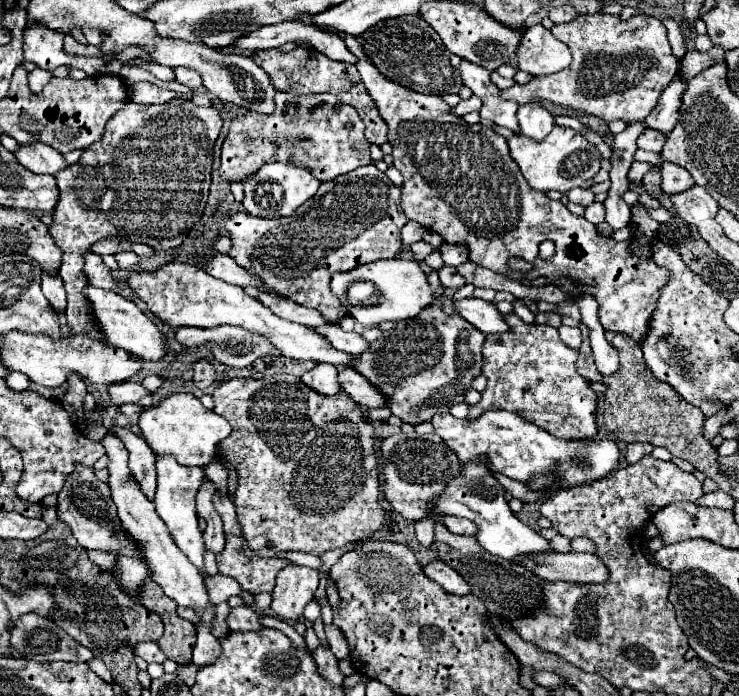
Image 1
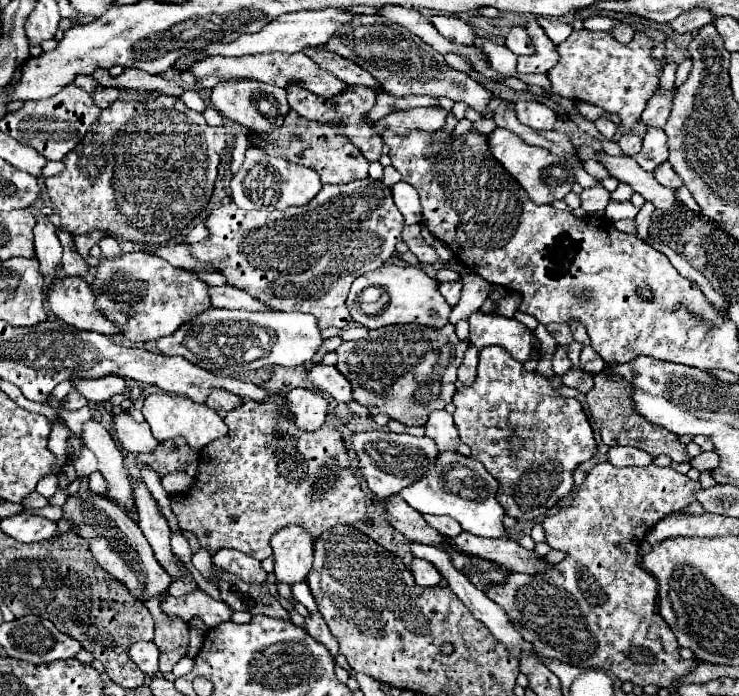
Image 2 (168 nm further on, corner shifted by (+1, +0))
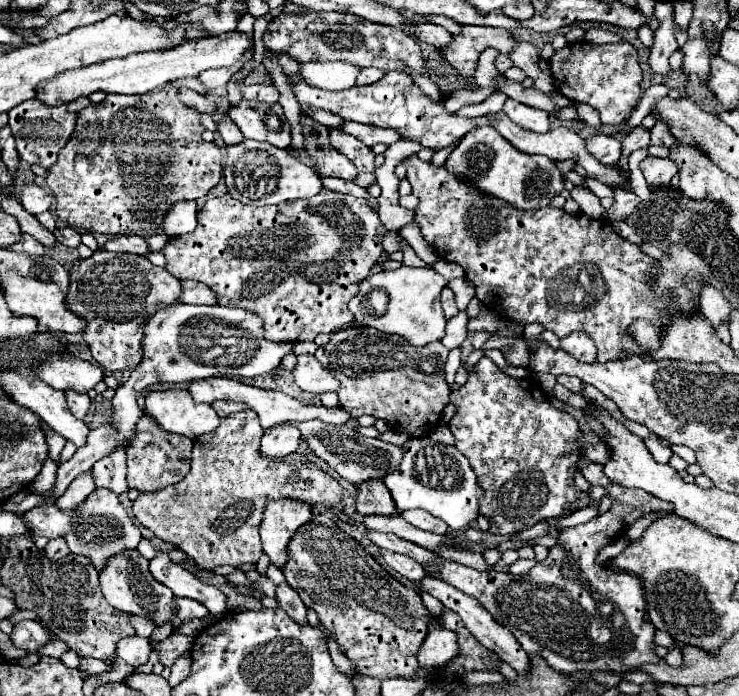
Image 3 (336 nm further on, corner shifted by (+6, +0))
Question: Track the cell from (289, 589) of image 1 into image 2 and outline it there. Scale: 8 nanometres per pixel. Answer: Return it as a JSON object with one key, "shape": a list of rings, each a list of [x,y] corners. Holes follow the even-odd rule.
{"shape":[[[285,526],[271,536],[275,576],[279,582],[303,582],[313,564],[313,538],[301,526]]]}

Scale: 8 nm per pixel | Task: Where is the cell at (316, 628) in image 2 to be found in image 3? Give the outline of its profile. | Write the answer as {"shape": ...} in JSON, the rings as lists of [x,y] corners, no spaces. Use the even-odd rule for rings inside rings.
{"shape":[[[280,584],[278,588],[276,588],[276,600],[280,602],[280,608],[292,618],[292,620],[296,620],[300,626],[304,626],[304,624],[308,624],[308,620],[306,620],[306,612],[308,612],[308,608],[304,606],[304,602],[300,600],[300,596],[288,586],[288,584]]]}

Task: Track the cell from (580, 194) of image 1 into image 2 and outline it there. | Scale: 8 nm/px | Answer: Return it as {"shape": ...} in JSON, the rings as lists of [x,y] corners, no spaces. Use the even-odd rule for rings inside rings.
{"shape":[[[593,186],[593,188],[585,188],[581,192],[581,208],[587,214],[595,214],[607,208],[607,204],[611,202],[611,194],[609,190],[605,190],[603,186]]]}

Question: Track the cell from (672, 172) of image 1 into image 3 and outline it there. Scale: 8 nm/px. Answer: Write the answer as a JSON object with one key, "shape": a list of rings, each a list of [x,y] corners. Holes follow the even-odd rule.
{"shape":[[[648,156],[640,162],[640,168],[642,168],[642,174],[646,178],[646,182],[654,188],[658,186],[668,186],[672,176],[678,174],[678,166],[674,166],[672,160],[668,158],[654,158],[654,156]]]}

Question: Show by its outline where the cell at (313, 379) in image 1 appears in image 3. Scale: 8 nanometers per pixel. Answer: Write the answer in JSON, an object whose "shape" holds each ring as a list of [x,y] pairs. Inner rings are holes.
{"shape":[[[284,422],[284,424],[272,426],[262,436],[260,452],[270,456],[270,458],[284,458],[290,452],[298,450],[300,438],[302,438],[302,432],[292,422]]]}

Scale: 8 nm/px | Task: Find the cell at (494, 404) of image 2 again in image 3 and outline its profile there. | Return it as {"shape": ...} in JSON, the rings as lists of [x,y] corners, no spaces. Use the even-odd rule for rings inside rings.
{"shape":[[[482,356],[472,368],[468,382],[450,392],[450,402],[456,406],[456,414],[448,426],[456,438],[456,448],[468,458],[472,470],[478,474],[478,484],[486,492],[486,498],[480,502],[480,514],[490,520],[490,530],[494,534],[522,532],[536,522],[562,516],[568,510],[578,510],[590,504],[590,498],[574,486],[576,458],[582,456],[582,446],[574,452],[568,452],[566,448],[572,438],[582,438],[578,422],[572,414],[552,406],[538,382],[512,378],[490,358]]]}

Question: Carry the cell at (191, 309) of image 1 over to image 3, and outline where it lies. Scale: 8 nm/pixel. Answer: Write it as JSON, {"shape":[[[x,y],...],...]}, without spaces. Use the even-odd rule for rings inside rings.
{"shape":[[[98,250],[90,258],[78,260],[70,274],[68,308],[88,322],[86,344],[94,360],[104,370],[126,370],[142,358],[142,338],[146,322],[164,306],[180,302],[182,284],[168,270],[150,264],[138,254],[116,254]]]}

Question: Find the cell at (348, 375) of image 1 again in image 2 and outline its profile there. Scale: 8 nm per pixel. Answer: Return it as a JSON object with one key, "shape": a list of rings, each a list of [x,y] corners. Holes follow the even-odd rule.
{"shape":[[[315,364],[309,368],[307,378],[309,378],[309,382],[313,382],[315,388],[319,388],[321,392],[327,392],[337,402],[351,402],[353,400],[351,398],[351,384],[347,382],[347,378],[343,378],[343,374],[339,374],[339,370],[335,370],[335,366]]]}

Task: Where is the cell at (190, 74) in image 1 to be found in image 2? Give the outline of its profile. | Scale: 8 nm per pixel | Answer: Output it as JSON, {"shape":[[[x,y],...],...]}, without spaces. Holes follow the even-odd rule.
{"shape":[[[295,52],[295,54],[261,54],[259,58],[205,58],[191,72],[195,74],[195,78],[199,80],[199,84],[203,88],[215,88],[219,82],[229,82],[229,80],[259,80],[259,82],[267,82],[267,84],[273,84],[273,86],[279,86],[279,88],[287,88],[295,82],[301,88],[317,94],[325,100],[341,94],[347,88],[347,84],[343,84],[335,74],[331,74],[327,70],[321,70],[303,52]]]}

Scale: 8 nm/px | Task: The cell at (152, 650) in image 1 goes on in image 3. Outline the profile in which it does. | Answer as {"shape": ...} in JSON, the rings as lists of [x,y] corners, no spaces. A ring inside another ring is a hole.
{"shape":[[[140,636],[122,638],[122,640],[118,642],[118,648],[116,648],[118,658],[122,658],[126,664],[130,664],[130,666],[134,666],[134,668],[146,664],[150,652],[152,652],[152,648],[150,648],[148,638],[140,638]]]}

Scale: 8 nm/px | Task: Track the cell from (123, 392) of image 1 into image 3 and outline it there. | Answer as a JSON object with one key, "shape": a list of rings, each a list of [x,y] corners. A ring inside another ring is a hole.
{"shape":[[[62,354],[52,356],[50,362],[38,366],[38,376],[56,390],[78,390],[80,394],[86,394],[98,382],[102,382],[106,374],[96,364],[84,362],[70,354]]]}

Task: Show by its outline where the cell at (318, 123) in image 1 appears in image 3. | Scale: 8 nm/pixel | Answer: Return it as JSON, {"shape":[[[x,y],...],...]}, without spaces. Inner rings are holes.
{"shape":[[[302,124],[302,134],[304,134],[304,154],[310,158],[310,162],[318,168],[322,176],[332,176],[332,178],[342,178],[342,180],[354,180],[356,178],[356,166],[340,154],[336,148],[328,144],[328,140],[320,134],[318,126],[314,124],[312,128]]]}

